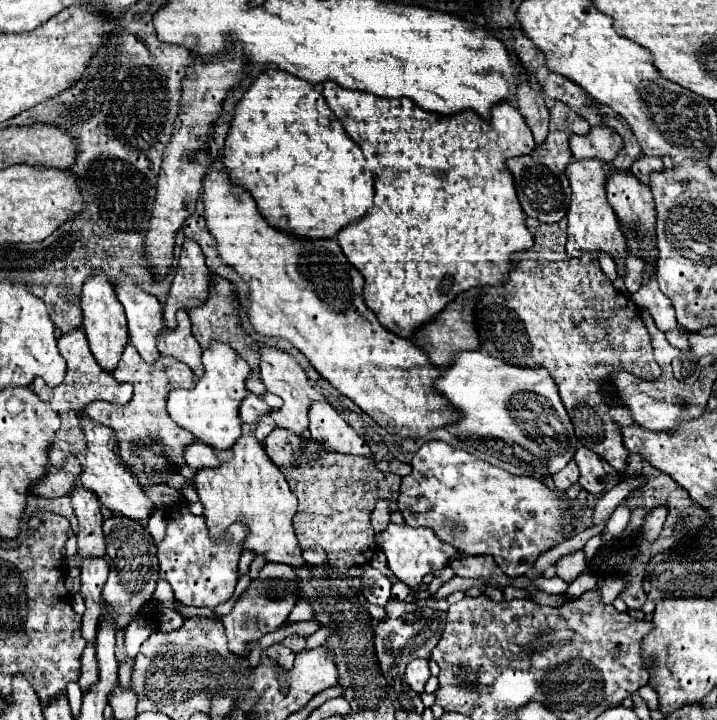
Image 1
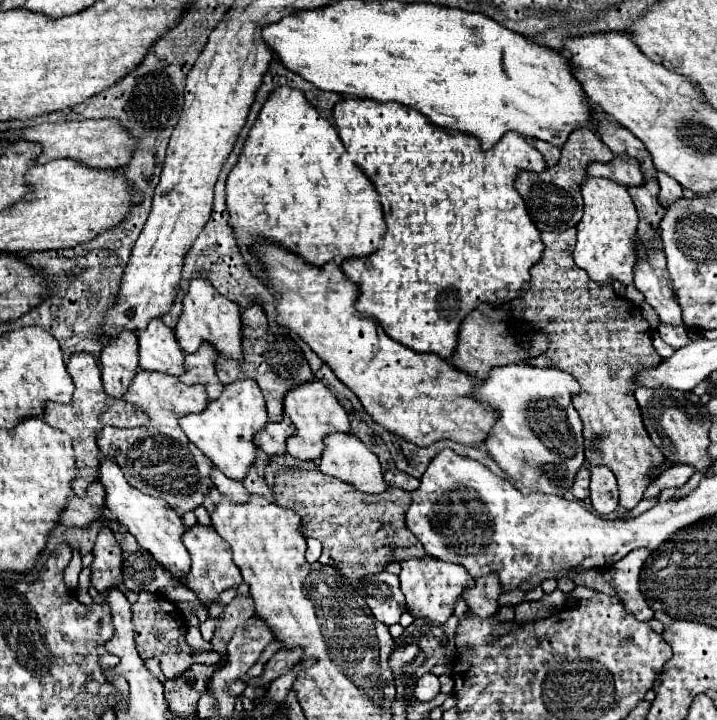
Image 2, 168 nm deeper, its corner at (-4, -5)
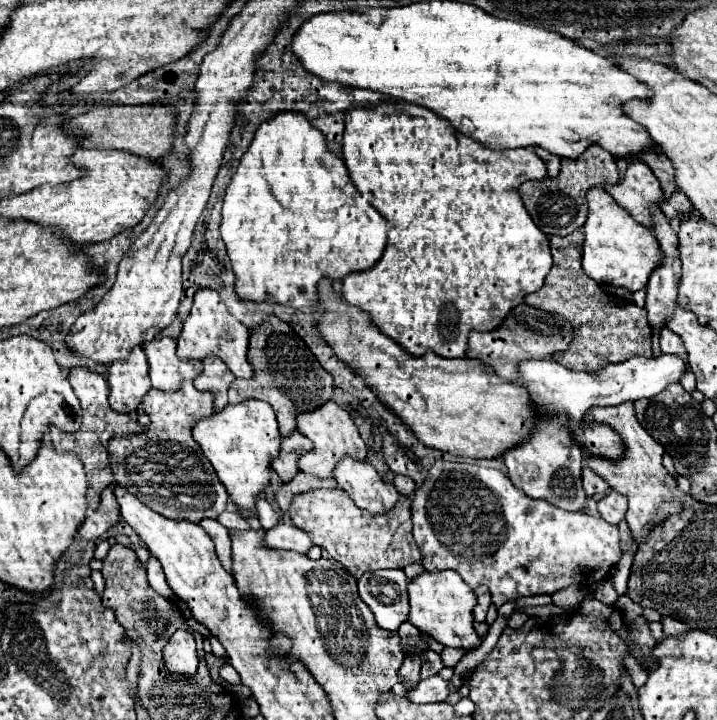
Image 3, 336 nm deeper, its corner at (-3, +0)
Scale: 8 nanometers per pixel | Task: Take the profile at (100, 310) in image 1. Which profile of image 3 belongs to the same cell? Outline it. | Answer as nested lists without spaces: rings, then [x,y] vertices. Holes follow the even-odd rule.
[[[134,347],[128,361],[110,365],[108,385],[110,385],[110,405],[114,411],[134,413],[138,409],[142,397],[152,387],[142,347]]]

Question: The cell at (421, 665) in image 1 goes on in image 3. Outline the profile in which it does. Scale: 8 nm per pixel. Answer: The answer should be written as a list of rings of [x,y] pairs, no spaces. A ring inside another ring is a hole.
[[[434,675],[434,677],[428,677],[428,679],[420,681],[416,685],[416,689],[412,689],[408,693],[408,697],[414,703],[440,703],[440,701],[446,701],[448,693],[450,693],[448,681]]]

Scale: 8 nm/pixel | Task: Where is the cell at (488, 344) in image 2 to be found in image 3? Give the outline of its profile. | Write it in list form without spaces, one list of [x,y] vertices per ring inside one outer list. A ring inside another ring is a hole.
[[[530,305],[516,307],[506,321],[490,333],[472,333],[468,341],[468,355],[472,359],[480,359],[488,363],[494,373],[506,381],[520,381],[518,379],[518,363],[526,359],[546,359],[548,355],[554,355],[558,351],[566,351],[566,347],[574,339],[574,329],[570,327],[568,319],[562,319],[562,315],[554,315],[542,309],[534,309]]]

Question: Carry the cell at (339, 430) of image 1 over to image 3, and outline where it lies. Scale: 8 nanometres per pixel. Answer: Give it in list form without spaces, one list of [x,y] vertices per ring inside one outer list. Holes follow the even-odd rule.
[[[344,457],[338,463],[334,477],[338,487],[346,491],[352,501],[372,515],[382,515],[384,511],[390,511],[394,503],[398,503],[400,495],[394,485],[382,483],[380,475],[370,463],[358,463],[350,457]]]

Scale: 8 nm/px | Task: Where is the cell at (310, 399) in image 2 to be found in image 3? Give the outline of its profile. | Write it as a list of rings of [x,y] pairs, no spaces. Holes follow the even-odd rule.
[[[334,401],[324,403],[320,409],[316,409],[312,413],[302,413],[298,417],[298,431],[314,443],[314,451],[304,453],[300,457],[300,461],[298,461],[298,465],[300,465],[300,469],[304,473],[308,473],[308,475],[312,475],[316,479],[328,479],[328,477],[332,477],[334,467],[344,457],[366,461],[366,445],[364,445],[358,429],[356,429],[356,425],[354,425],[354,421]]]

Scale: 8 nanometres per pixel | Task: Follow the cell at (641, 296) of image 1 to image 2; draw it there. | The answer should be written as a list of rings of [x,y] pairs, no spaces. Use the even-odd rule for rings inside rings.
[[[659,324],[657,332],[659,332],[659,336],[661,336],[661,338],[663,338],[667,344],[671,344],[675,350],[677,350],[677,348],[681,348],[681,346],[685,346],[685,344],[689,342],[687,330],[685,330],[683,326],[669,326],[669,324]]]

